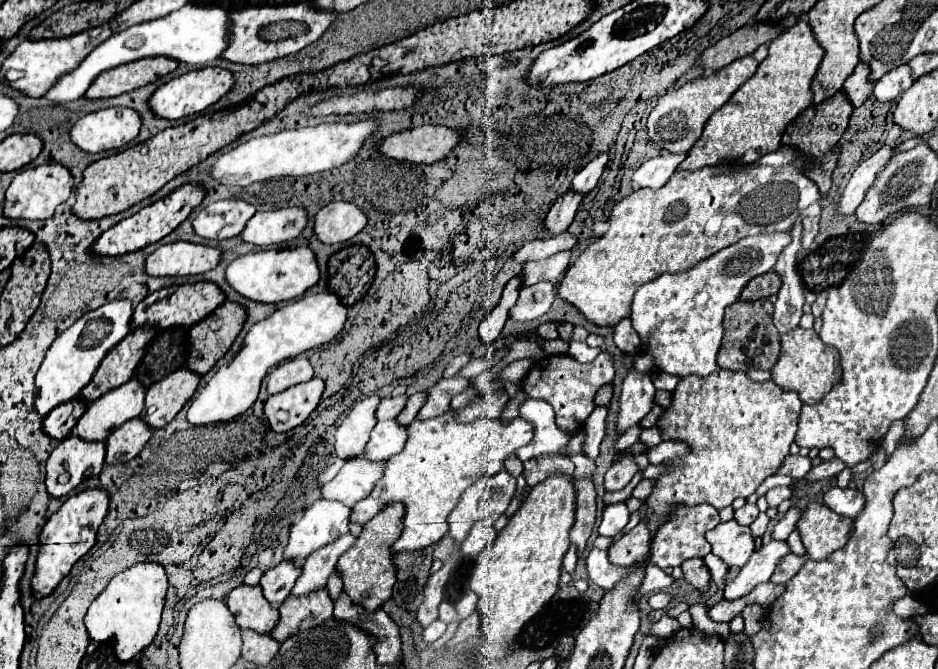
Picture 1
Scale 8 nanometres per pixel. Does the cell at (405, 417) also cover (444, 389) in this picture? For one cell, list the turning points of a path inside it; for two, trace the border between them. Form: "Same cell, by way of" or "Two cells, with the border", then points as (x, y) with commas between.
Two cells, with the border (416, 419), (418, 413), (420, 412), (420, 409), (422, 409), (424, 403), (426, 403), (427, 401), (428, 391)

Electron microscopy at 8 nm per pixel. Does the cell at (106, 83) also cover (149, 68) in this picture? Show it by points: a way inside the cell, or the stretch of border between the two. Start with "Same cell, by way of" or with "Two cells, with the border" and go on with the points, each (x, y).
Same cell, by way of (128, 86)

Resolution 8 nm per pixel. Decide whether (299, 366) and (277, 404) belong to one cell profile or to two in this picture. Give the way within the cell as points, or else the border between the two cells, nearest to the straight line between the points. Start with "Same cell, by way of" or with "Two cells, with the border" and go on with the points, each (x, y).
Two cells, with the border (270, 395), (277, 395), (282, 393), (282, 391), (290, 390), (290, 387), (300, 385), (300, 383), (310, 382), (310, 379), (315, 376)

